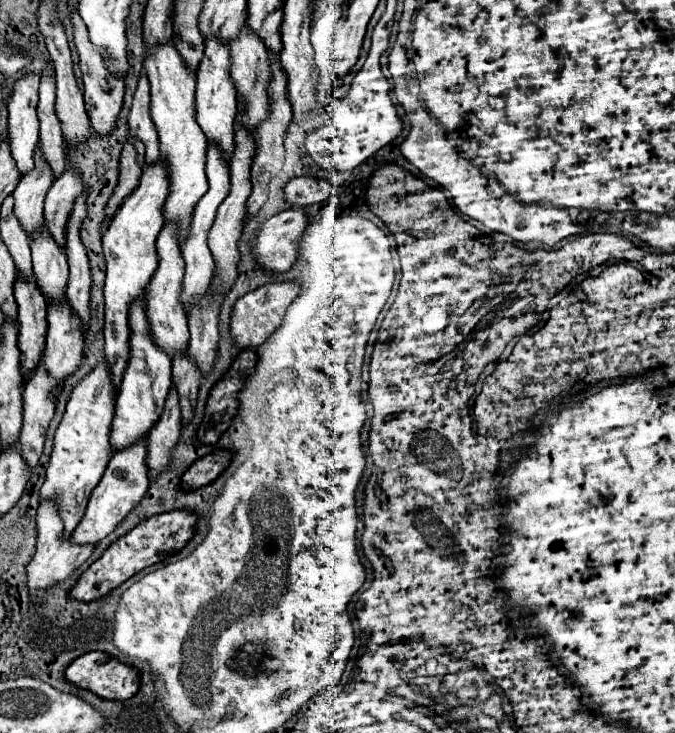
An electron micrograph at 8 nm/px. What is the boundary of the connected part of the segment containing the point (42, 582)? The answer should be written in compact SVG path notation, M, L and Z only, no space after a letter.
M49 497L39 503L37 509L37 553L33 561L27 565L27 585L31 591L47 589L63 579L67 579L89 555L93 553L93 545L77 545L63 533L63 521L59 517L57 497Z

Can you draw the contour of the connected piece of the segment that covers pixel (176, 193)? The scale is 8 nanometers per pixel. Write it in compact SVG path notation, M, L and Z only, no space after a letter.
M173 41L157 43L147 47L145 63L143 63L149 83L151 83L151 117L155 121L161 155L169 161L169 201L165 201L165 217L181 217L181 233L185 233L185 225L189 225L189 213L193 205L207 191L205 177L205 145L207 137L195 121L195 89L197 89L197 73L187 67L181 53L177 51Z

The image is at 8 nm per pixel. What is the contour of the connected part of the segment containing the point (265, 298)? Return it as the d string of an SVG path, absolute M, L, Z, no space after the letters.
M271 283L271 285L263 285L247 295L243 295L231 313L231 335L233 335L233 343L237 349L249 349L249 347L257 347L261 343L265 343L269 339L269 335L281 325L283 315L289 307L289 303L297 297L299 289L295 283Z

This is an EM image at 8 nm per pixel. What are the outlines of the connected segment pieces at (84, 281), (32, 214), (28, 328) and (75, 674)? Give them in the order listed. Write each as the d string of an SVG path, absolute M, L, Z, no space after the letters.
M83 191L75 201L65 227L65 253L69 261L69 283L67 283L67 299L73 303L73 309L87 325L89 321L89 289L91 289L91 273L85 247L79 239L79 227L87 217L87 191Z
M41 145L35 147L33 161L35 161L35 167L19 179L13 191L13 197L15 197L13 211L27 233L29 229L33 229L33 225L37 225L37 221L43 221L43 199L49 185L53 183L53 173L41 153Z
M17 277L15 283L15 299L19 305L19 343L21 343L21 365L25 365L25 379L35 369L35 365L41 361L45 335L47 335L47 303L37 289L35 279L23 279Z
M85 653L67 669L65 679L101 699L129 699L139 689L139 671L107 653Z

